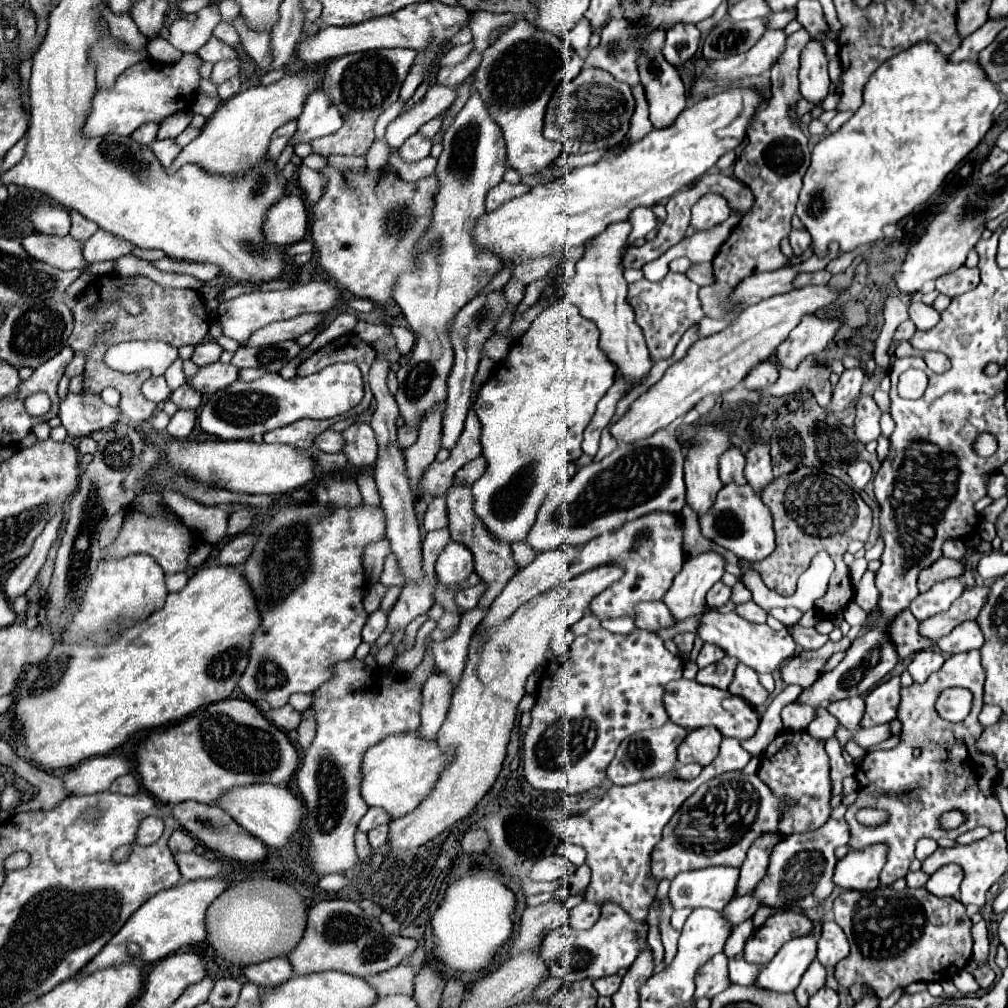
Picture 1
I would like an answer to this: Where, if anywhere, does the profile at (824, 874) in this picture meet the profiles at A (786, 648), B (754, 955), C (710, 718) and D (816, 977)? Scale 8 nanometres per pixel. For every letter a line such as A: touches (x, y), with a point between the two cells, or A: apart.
A: apart
B: touches (788, 909)
C: apart
D: apart

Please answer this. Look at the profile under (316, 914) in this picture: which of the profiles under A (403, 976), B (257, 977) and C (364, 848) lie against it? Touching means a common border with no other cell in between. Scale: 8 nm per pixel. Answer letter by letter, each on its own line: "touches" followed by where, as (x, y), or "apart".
A: touches (387, 970)
B: touches (291, 965)
C: apart

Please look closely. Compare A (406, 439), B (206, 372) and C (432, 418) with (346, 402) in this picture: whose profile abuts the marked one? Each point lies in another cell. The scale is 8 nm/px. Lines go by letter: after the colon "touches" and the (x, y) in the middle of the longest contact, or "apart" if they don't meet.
A: apart
B: touches (221, 388)
C: apart

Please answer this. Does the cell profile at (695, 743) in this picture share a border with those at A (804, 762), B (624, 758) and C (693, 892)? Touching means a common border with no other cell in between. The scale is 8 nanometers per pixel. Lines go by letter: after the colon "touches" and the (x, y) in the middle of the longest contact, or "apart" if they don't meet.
A: apart
B: touches (678, 746)
C: apart

